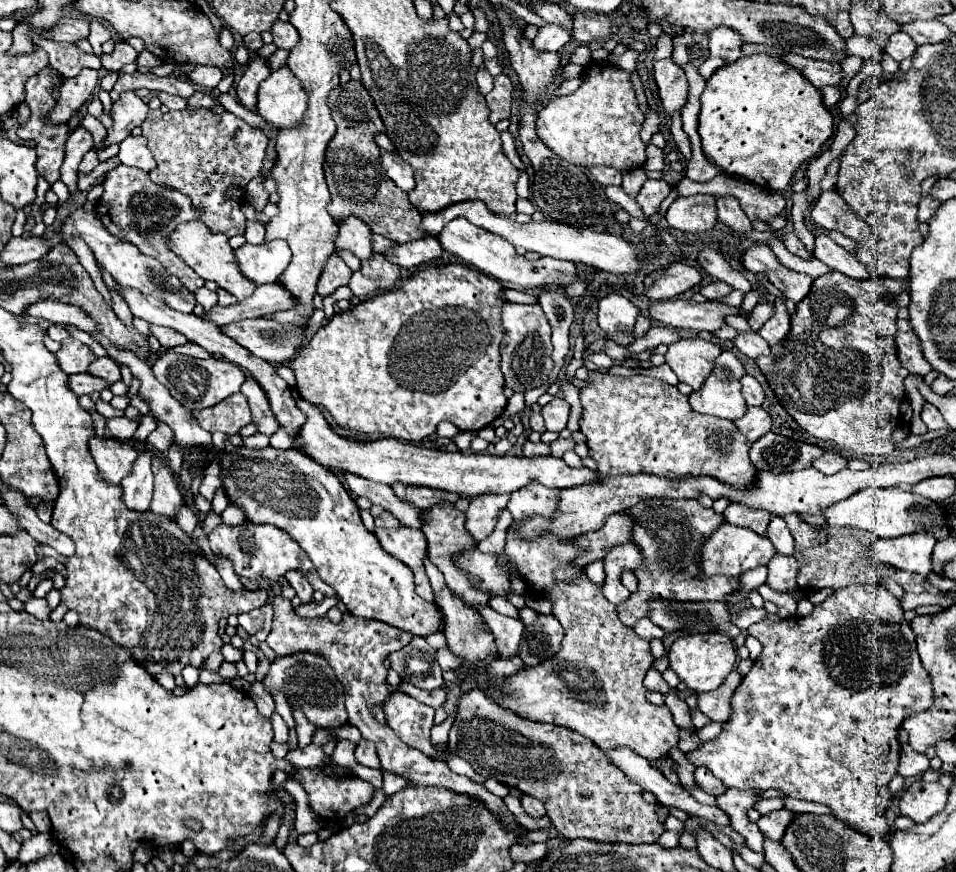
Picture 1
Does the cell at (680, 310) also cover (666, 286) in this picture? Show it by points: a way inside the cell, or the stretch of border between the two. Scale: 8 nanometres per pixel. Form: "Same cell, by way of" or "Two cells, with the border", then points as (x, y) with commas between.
Two cells, with the border (652, 302), (661, 302), (676, 299)

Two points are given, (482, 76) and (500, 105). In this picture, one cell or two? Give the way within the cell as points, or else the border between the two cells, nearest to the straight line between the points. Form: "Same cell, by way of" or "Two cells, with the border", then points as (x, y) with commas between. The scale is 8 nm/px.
Two cells, with the border (485, 96), (487, 95), (487, 93), (490, 93), (490, 90), (493, 90), (494, 78)

